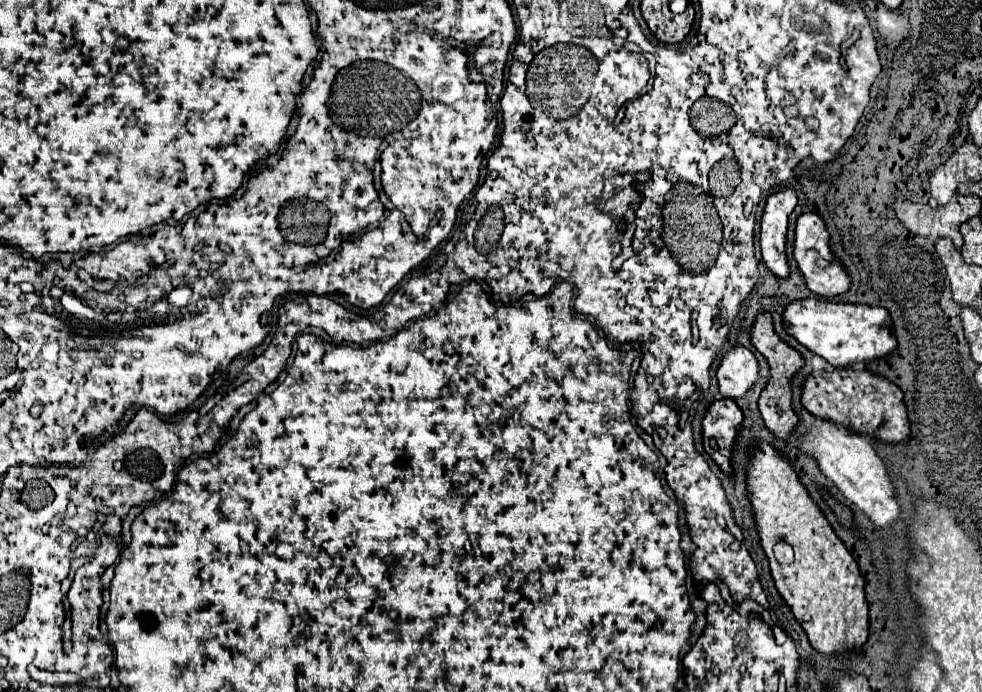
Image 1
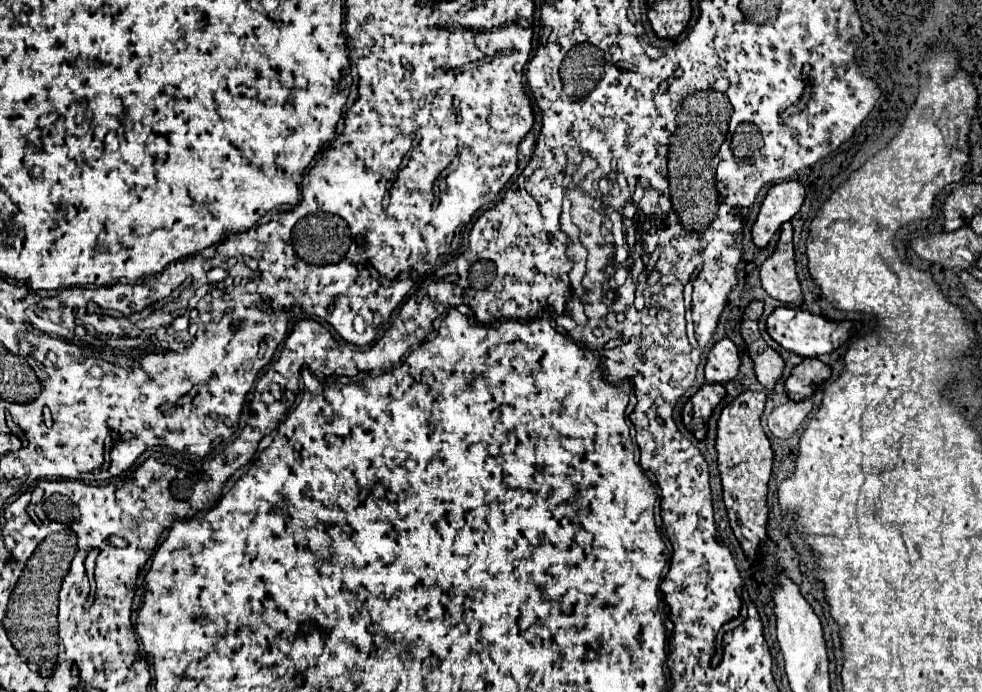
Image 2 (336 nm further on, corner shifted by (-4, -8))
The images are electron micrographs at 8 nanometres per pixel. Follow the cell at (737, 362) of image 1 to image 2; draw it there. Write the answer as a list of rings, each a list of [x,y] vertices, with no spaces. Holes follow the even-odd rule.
[[[724,337],[714,343],[714,347],[706,353],[704,377],[708,383],[728,383],[736,377],[740,367],[740,355],[736,345]]]

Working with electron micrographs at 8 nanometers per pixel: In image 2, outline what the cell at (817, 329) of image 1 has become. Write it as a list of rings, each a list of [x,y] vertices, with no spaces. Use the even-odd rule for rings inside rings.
[[[778,307],[770,313],[768,321],[768,335],[782,345],[786,351],[792,351],[800,357],[816,357],[816,355],[824,355],[824,353],[832,353],[834,349],[838,349],[842,343],[848,341],[848,331],[852,327],[852,323],[842,321],[842,323],[834,323],[828,321],[820,315],[812,315],[808,311],[802,309],[788,309],[788,307]]]

